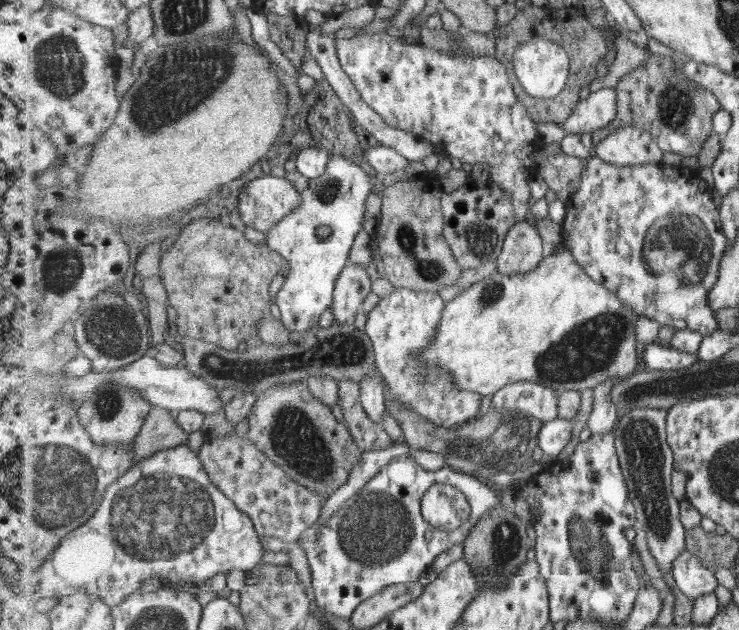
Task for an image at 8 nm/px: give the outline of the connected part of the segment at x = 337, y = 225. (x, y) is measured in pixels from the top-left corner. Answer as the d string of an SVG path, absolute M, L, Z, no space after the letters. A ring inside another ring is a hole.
M335 156L328 162L326 172L319 178L309 179L309 187L299 193L301 205L265 234L265 244L287 258L292 266L285 283L275 297L281 319L291 332L303 332L313 328L323 316L323 312L333 306L334 286L346 268L355 239L363 228L365 202L373 188L372 176L361 166L350 162L345 156Z

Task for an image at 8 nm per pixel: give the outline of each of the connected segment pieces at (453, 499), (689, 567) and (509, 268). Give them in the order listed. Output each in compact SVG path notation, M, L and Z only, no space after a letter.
M435 484L422 500L422 513L428 523L442 531L457 530L471 516L471 506L462 490L449 484Z
M691 551L681 553L681 557L673 563L672 574L678 590L692 602L704 594L715 593L719 587L715 572L706 568Z
M516 224L509 232L496 262L496 272L513 276L538 268L547 256L542 236L528 224Z

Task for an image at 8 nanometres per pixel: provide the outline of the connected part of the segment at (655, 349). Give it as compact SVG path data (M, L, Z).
M651 344L643 352L646 369L648 370L681 370L688 369L698 360L697 354L689 354L681 350L665 348L661 344Z

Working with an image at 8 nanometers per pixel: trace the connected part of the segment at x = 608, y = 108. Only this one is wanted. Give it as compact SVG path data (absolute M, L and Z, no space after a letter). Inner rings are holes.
M602 88L586 100L578 100L572 114L562 124L568 134L591 134L608 127L617 119L617 91Z

